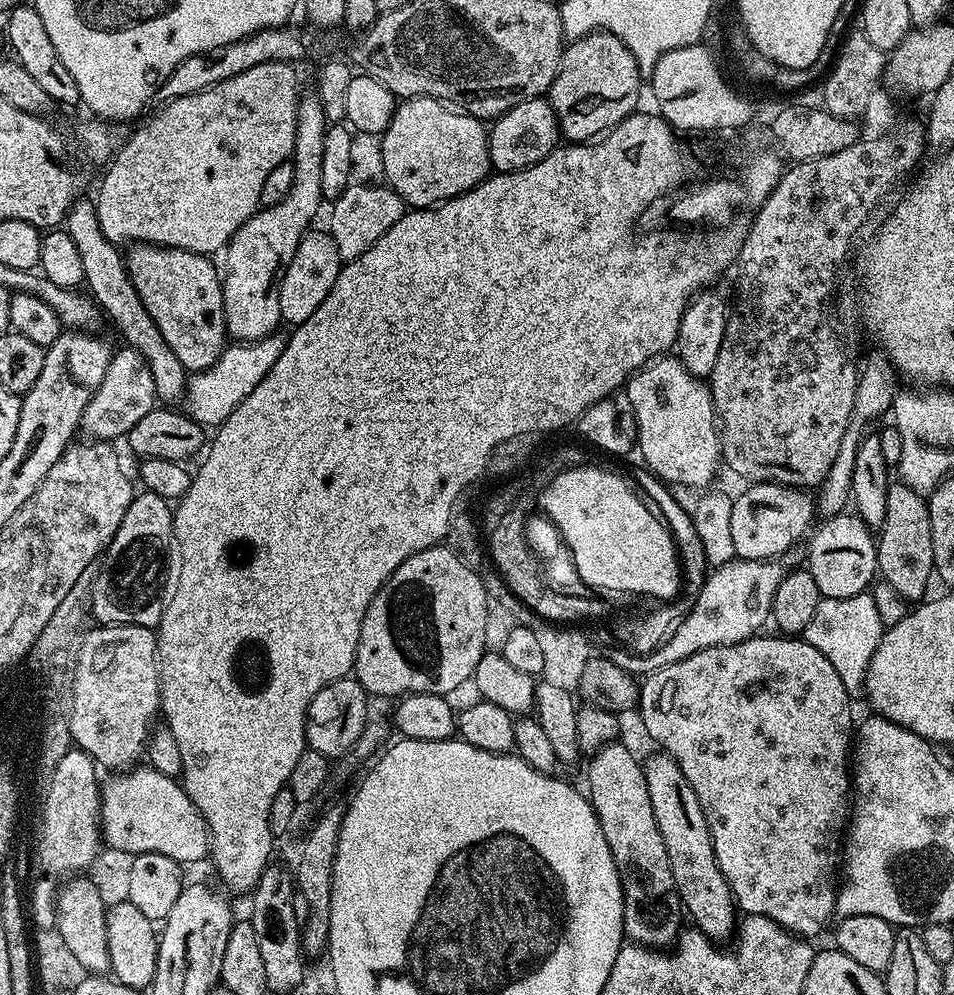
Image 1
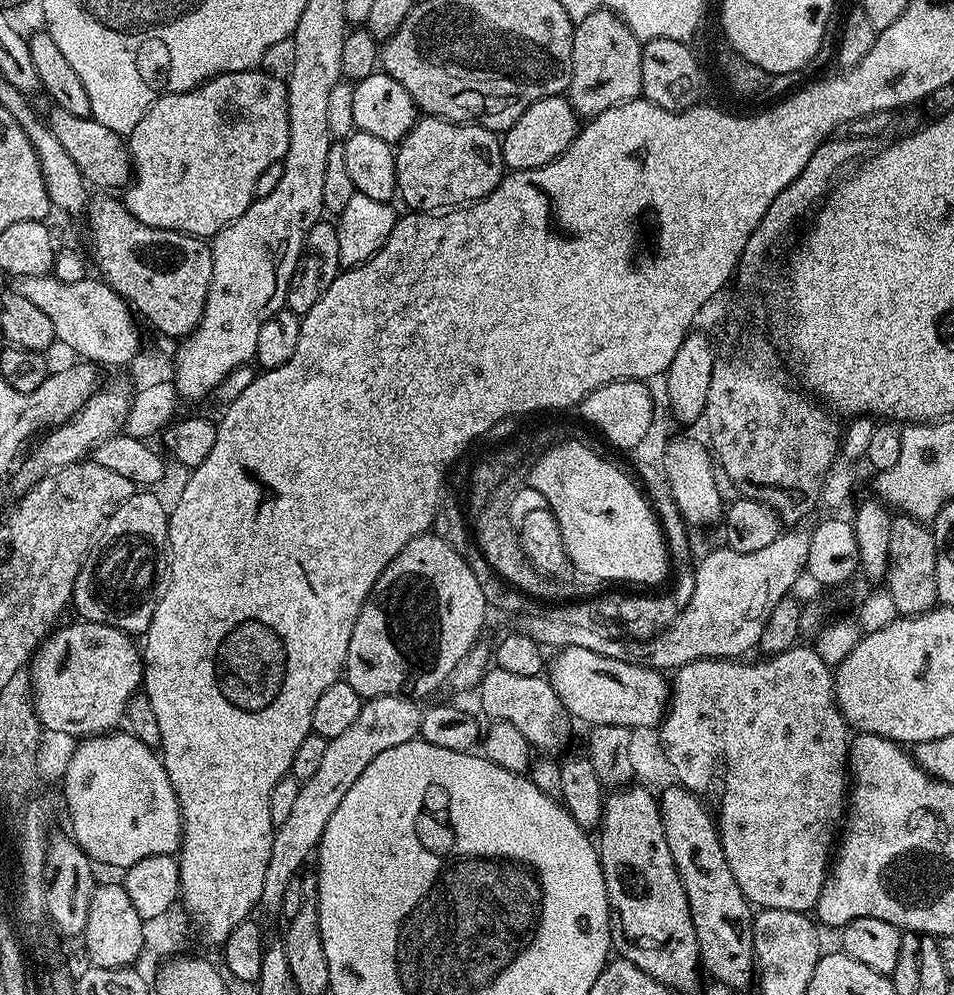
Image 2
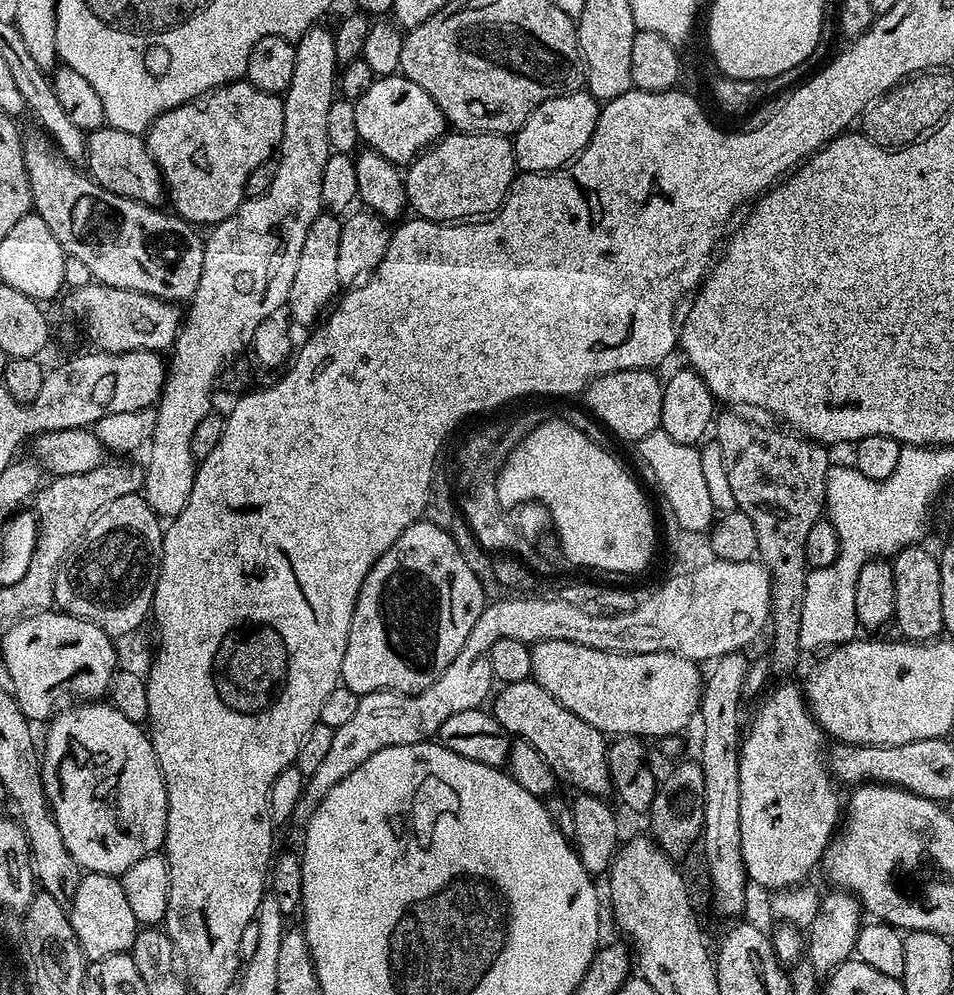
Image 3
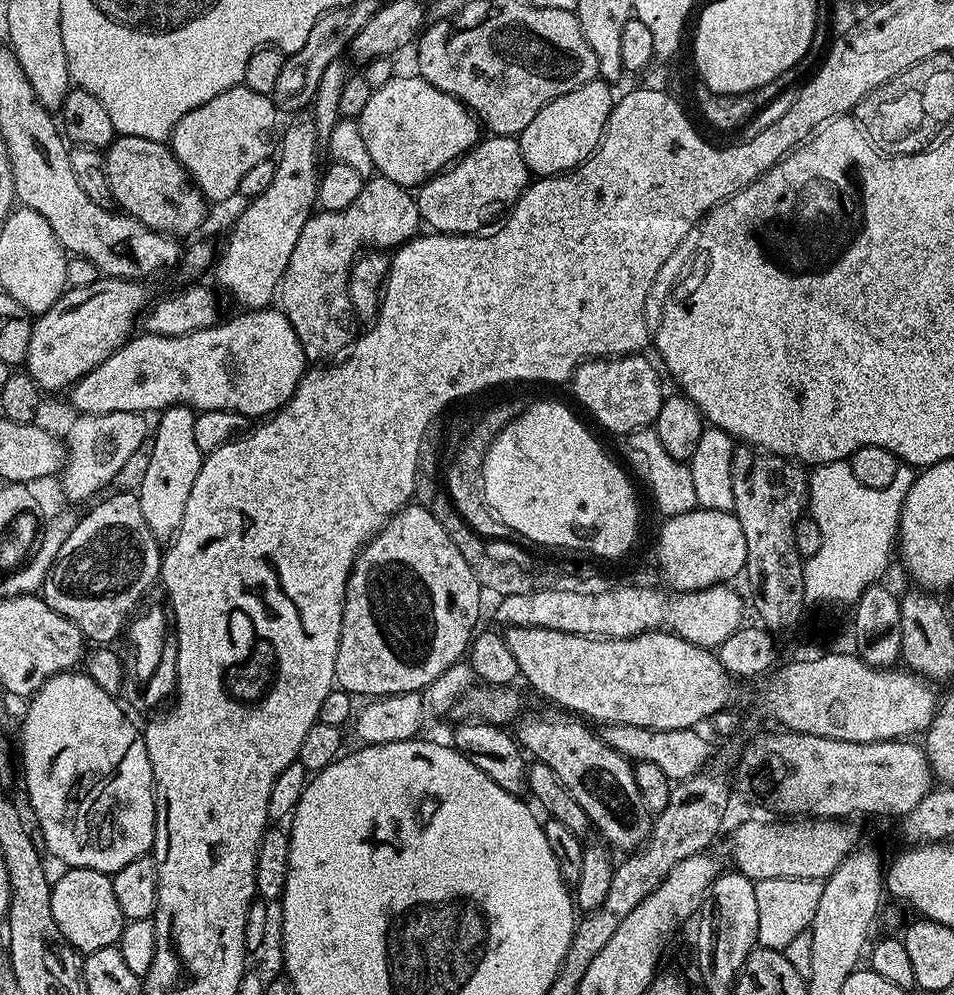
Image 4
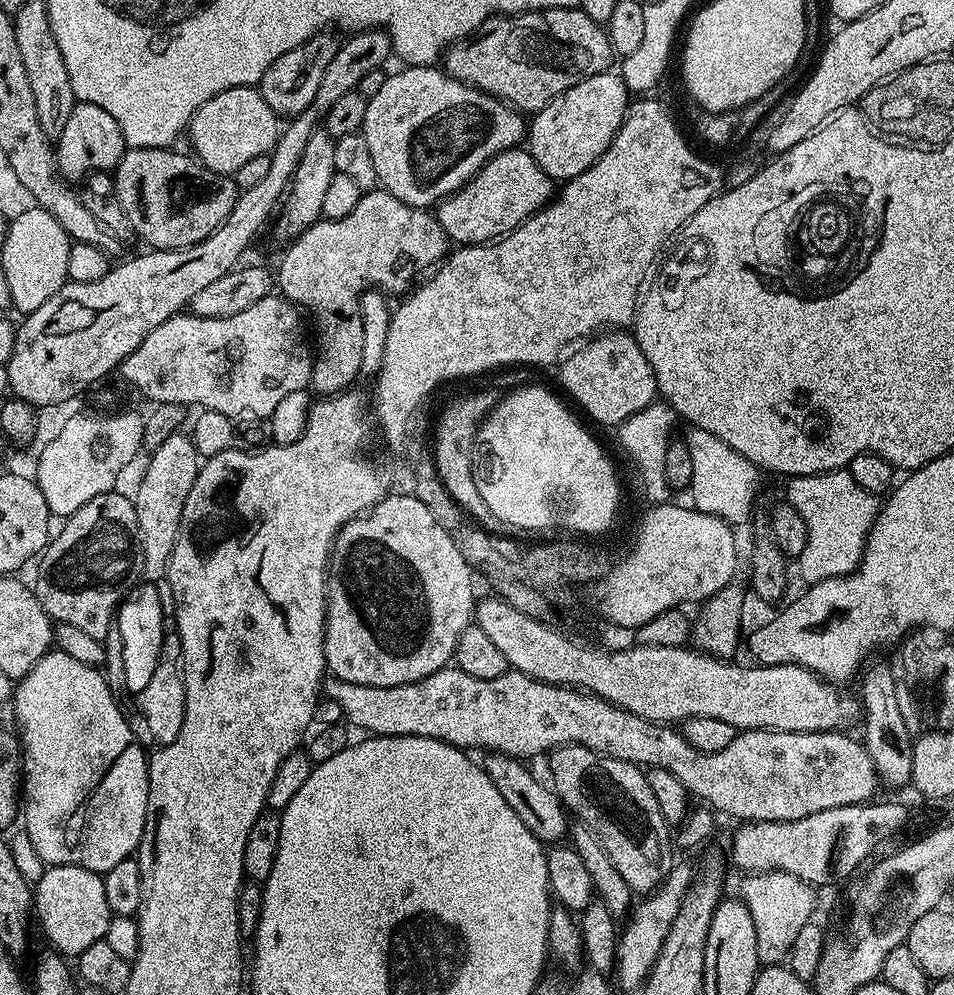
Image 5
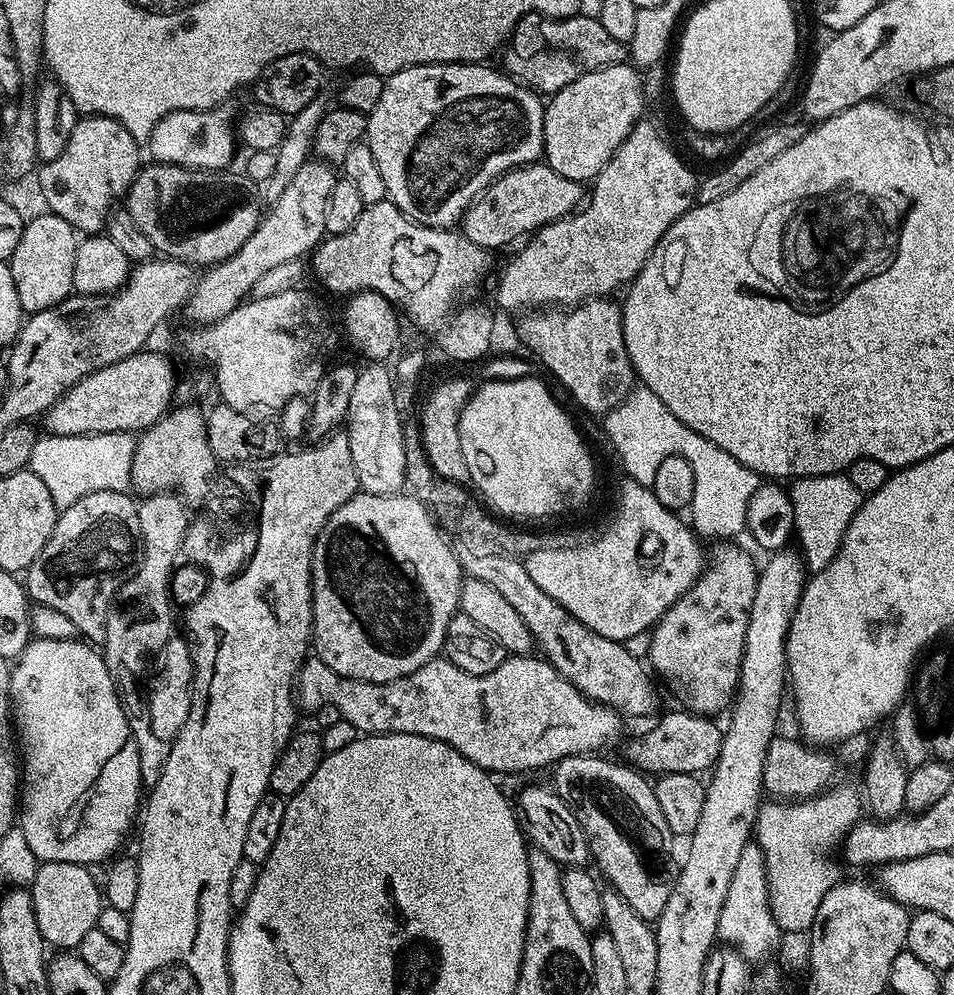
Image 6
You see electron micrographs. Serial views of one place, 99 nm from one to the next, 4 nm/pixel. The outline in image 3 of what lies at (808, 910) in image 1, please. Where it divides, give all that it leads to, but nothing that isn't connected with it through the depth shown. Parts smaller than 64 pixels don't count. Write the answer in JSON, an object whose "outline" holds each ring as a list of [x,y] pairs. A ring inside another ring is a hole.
{"outline":[[[792,682],[777,683],[780,685],[763,697],[765,700],[753,714],[752,725],[749,728],[747,725],[739,748],[742,862],[745,863],[748,879],[753,885],[756,883],[760,888],[772,888],[771,890],[795,888],[809,879],[808,871],[823,861],[824,851],[828,849],[842,816],[842,800],[836,797],[837,785],[826,759],[826,748],[824,752],[826,733],[809,712],[801,685],[788,683]]]}

